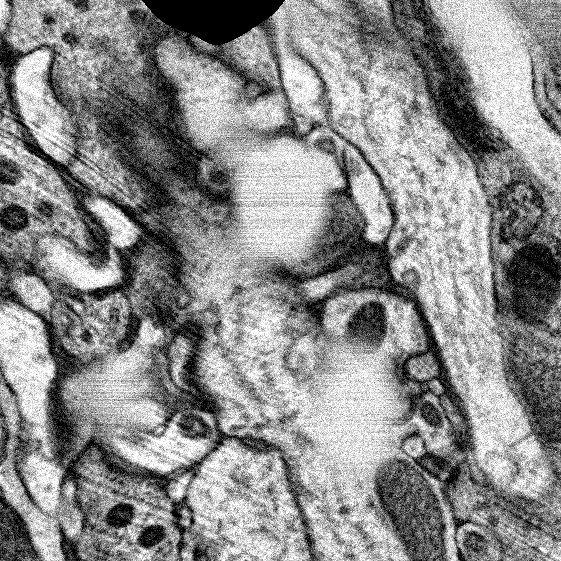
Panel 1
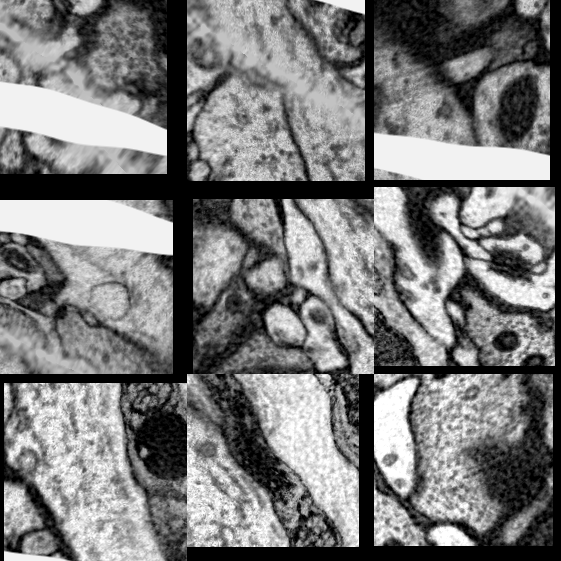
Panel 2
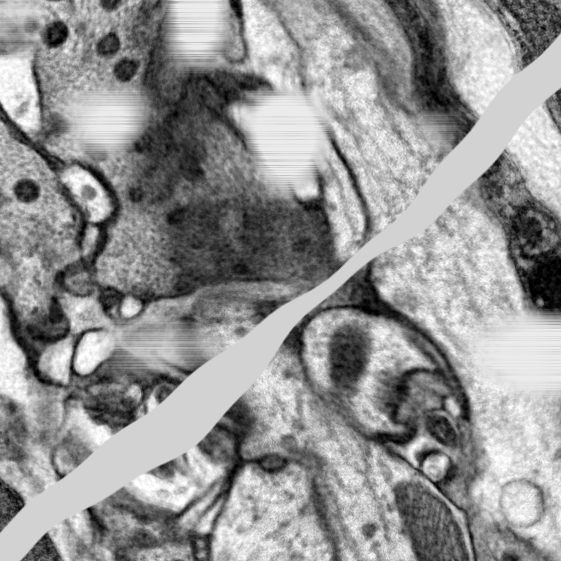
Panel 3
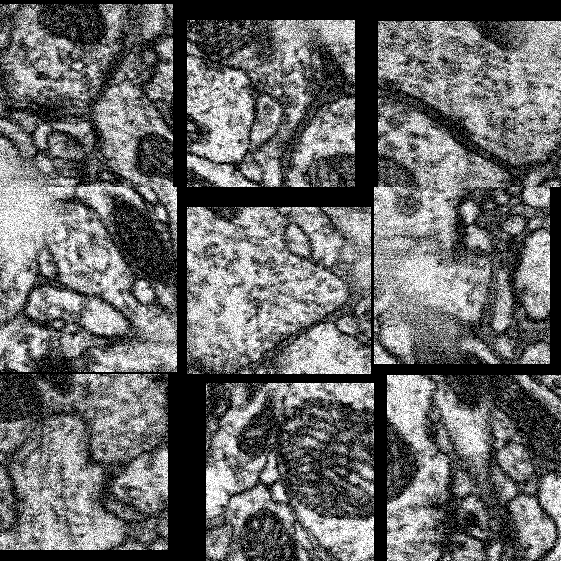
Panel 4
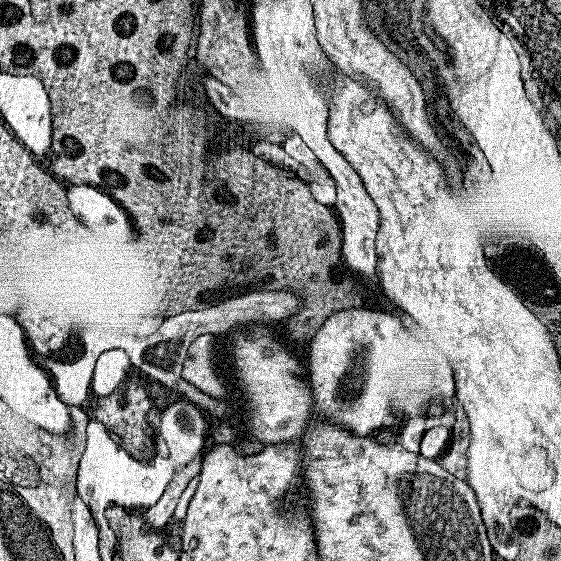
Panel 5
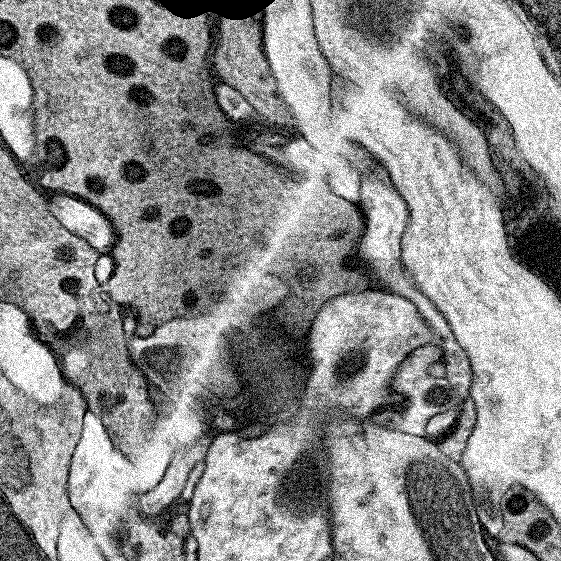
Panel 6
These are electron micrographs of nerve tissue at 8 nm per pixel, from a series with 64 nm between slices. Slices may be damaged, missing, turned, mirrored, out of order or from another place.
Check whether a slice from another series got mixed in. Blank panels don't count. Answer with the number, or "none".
4

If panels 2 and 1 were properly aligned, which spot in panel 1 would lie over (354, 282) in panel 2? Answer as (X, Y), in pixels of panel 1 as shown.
(354, 115)

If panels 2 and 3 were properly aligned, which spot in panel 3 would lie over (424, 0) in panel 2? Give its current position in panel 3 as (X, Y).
(249, 218)

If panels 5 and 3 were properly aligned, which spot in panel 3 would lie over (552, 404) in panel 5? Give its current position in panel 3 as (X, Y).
(558, 447)

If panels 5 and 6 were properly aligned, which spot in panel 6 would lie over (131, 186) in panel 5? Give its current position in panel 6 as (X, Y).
(115, 189)

